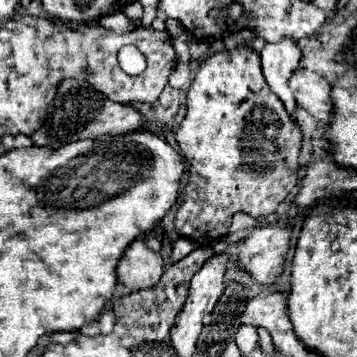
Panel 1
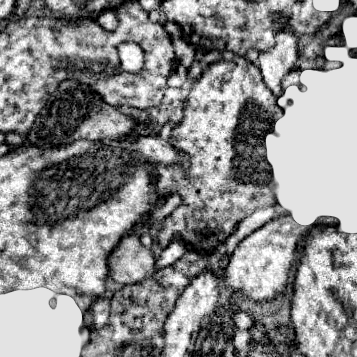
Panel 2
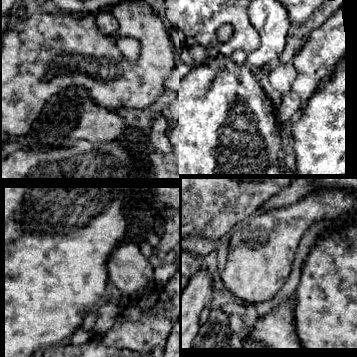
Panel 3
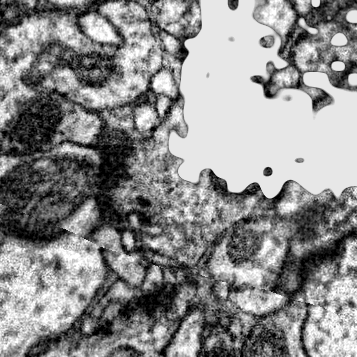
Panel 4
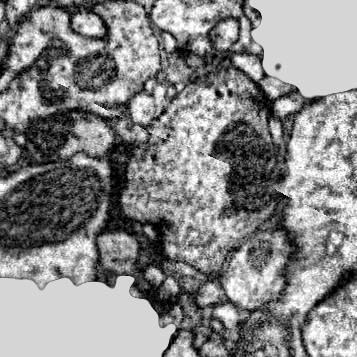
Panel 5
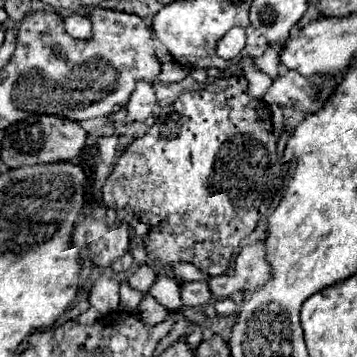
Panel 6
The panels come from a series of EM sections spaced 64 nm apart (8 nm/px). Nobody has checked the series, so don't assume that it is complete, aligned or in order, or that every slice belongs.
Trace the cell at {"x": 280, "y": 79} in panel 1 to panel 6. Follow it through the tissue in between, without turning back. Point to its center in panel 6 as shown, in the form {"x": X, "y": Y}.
{"x": 277, "y": 9}

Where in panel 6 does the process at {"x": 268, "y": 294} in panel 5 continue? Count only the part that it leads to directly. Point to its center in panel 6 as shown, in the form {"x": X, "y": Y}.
{"x": 251, "y": 271}

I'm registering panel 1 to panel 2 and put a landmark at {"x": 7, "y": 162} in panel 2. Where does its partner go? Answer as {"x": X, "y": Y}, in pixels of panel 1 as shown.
{"x": 3, "y": 166}

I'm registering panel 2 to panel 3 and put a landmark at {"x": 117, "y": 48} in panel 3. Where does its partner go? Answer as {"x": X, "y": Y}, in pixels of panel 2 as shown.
{"x": 115, "y": 49}

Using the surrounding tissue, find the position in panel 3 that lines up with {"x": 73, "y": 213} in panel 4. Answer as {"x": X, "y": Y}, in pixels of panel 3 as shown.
{"x": 87, "y": 225}

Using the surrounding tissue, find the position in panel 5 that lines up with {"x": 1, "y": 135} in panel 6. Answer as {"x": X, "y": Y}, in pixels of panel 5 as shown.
{"x": 21, "y": 134}

